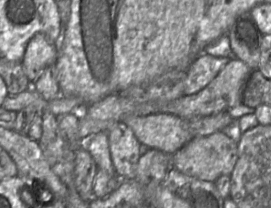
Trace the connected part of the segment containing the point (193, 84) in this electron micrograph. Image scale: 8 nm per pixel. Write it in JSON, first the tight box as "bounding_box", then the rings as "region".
{"bounding_box":[183,53,237,96],"region":[[[207,53],[199,55],[199,57],[194,61],[194,63],[190,66],[187,72],[187,77],[185,79],[183,88],[184,96],[194,95],[203,90],[218,75],[218,73],[230,62],[231,59],[237,59],[237,58],[214,57]]]}

